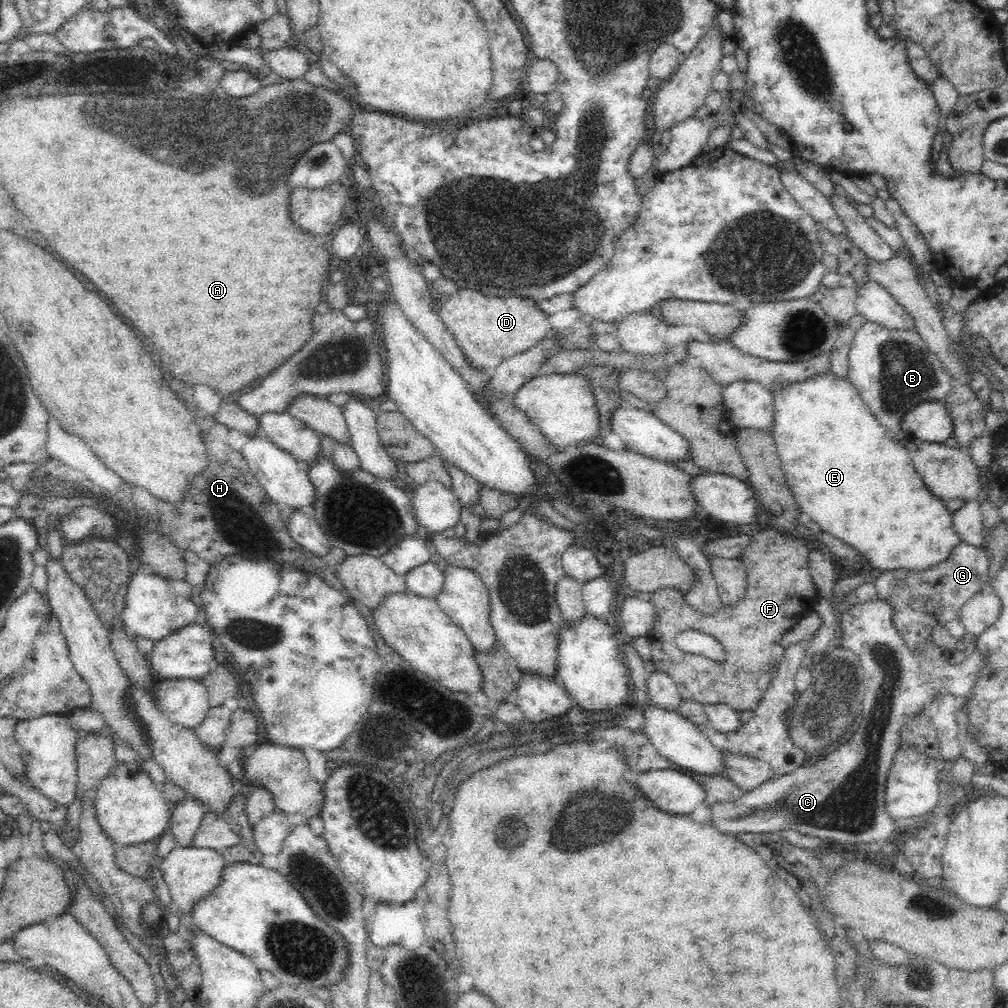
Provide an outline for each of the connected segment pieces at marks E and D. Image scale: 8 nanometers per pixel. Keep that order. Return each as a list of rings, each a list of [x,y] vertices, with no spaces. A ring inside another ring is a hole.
[[[826,370],[826,372],[820,372],[820,374],[808,376],[806,380],[794,380],[788,386],[778,386],[776,390],[770,390],[770,394],[773,397],[774,417],[769,432],[776,444],[788,488],[795,496],[802,514],[817,522],[823,532],[828,532],[834,537],[840,538],[840,540],[858,550],[870,562],[875,573],[894,570],[894,568],[910,568],[912,570],[930,568],[934,564],[946,560],[951,551],[961,543],[961,539],[952,524],[952,513],[946,510],[945,503],[932,495],[926,484],[921,480],[905,444],[898,441],[890,430],[878,423],[878,420],[864,405],[858,389],[847,378],[836,376],[830,370]]]
[[[470,288],[456,289],[438,304],[440,312],[438,316],[450,335],[456,339],[458,349],[462,351],[464,359],[478,371],[492,370],[500,365],[503,360],[516,356],[530,350],[533,346],[540,344],[552,332],[550,323],[546,319],[547,314],[536,307],[536,302],[530,299],[522,299],[512,295],[498,297],[482,294]]]

